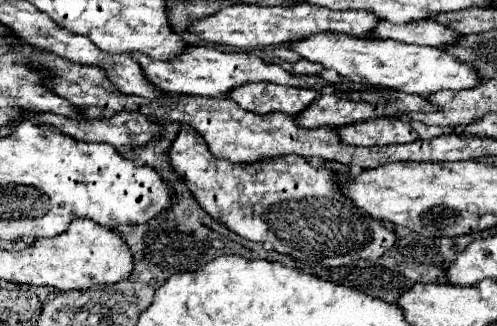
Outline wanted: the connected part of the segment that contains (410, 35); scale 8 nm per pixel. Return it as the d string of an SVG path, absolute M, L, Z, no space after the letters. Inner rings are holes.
M380 20L376 28L372 28L374 38L392 38L406 44L424 44L442 48L444 44L454 44L458 34L450 28L434 22L434 20L416 20L406 24L392 24L388 20Z

